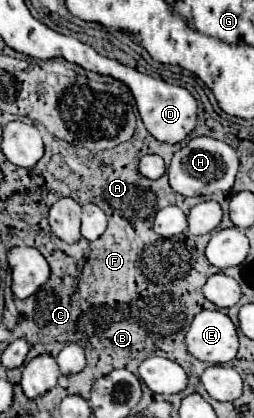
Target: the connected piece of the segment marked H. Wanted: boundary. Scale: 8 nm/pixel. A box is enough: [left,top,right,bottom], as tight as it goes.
[168,136,238,196]

